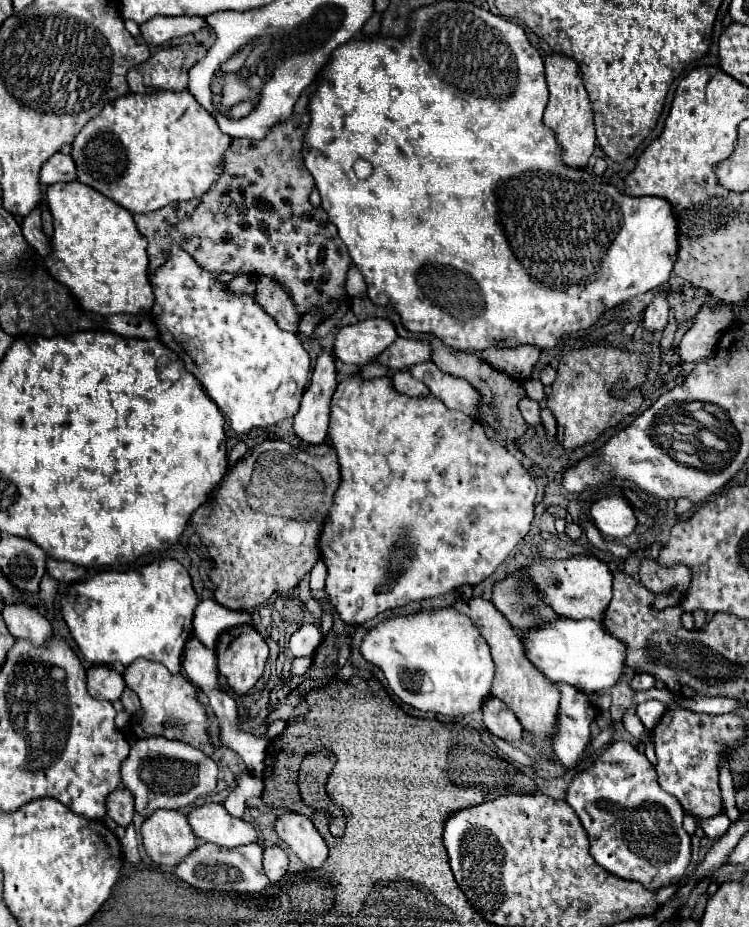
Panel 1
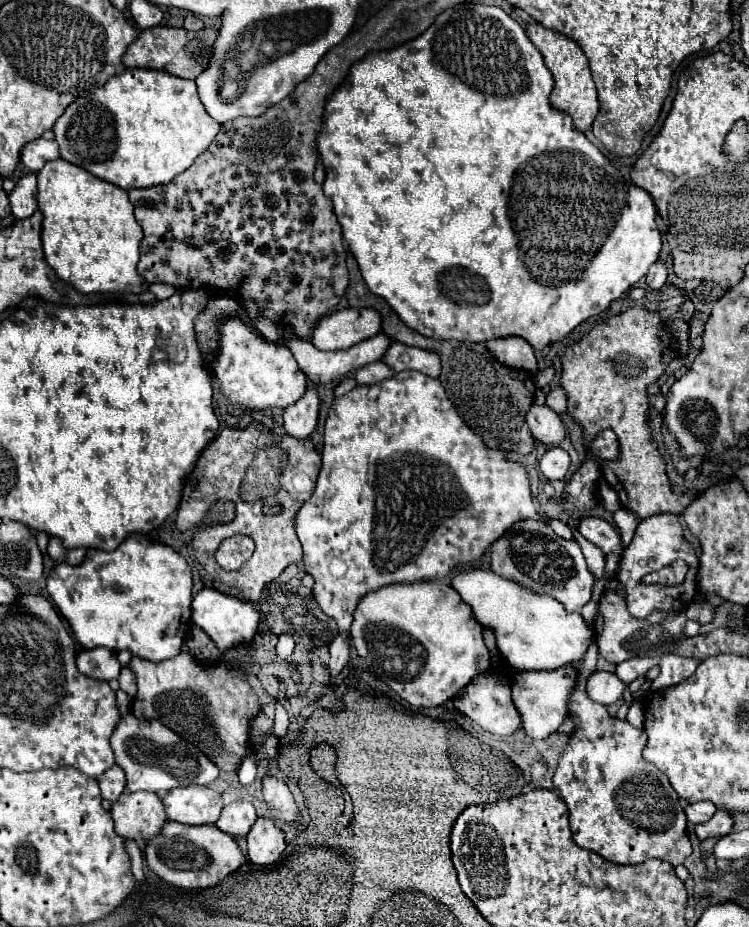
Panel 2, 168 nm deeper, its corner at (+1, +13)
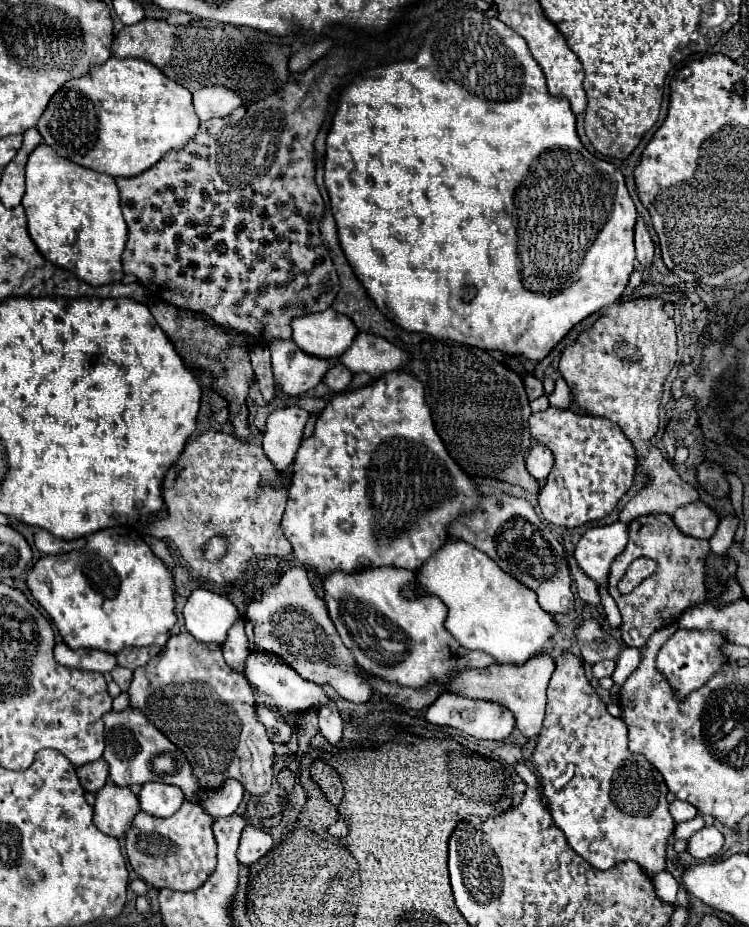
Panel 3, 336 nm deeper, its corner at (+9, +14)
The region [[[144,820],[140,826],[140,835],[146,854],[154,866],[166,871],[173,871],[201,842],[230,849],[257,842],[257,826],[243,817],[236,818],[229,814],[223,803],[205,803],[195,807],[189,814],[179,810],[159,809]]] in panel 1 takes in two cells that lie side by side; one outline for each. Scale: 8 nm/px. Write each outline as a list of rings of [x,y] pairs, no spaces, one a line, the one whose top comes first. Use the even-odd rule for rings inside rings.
[[[205,803],[188,814],[188,825],[202,843],[236,848],[257,842],[257,826],[229,814],[222,803]]]
[[[155,810],[144,820],[140,826],[142,844],[159,869],[173,871],[201,843],[188,825],[188,814],[179,810]]]

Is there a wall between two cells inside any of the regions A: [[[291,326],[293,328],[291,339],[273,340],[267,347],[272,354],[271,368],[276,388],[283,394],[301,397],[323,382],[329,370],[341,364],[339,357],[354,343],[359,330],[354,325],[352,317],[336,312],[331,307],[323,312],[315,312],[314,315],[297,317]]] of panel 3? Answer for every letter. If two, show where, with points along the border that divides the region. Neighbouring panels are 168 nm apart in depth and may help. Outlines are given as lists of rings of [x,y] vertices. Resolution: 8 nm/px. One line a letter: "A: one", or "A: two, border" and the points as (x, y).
A: two, border (291, 338), (308, 354), (338, 358)

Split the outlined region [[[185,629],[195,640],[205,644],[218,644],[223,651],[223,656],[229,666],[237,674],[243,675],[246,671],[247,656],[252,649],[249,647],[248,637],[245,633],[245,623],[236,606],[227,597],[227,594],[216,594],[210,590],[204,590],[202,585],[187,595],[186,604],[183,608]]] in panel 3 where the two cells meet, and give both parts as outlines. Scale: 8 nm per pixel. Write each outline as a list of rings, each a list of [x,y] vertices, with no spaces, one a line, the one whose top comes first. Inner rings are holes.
[[[202,585],[187,595],[183,608],[185,629],[195,640],[205,644],[226,643],[229,630],[242,619],[236,606],[227,597],[227,594],[216,594],[204,590]]]
[[[243,619],[229,630],[226,643],[221,647],[223,656],[229,666],[237,674],[243,675],[246,671],[247,656],[250,656],[252,649],[249,647],[248,637],[245,633],[245,623]]]

